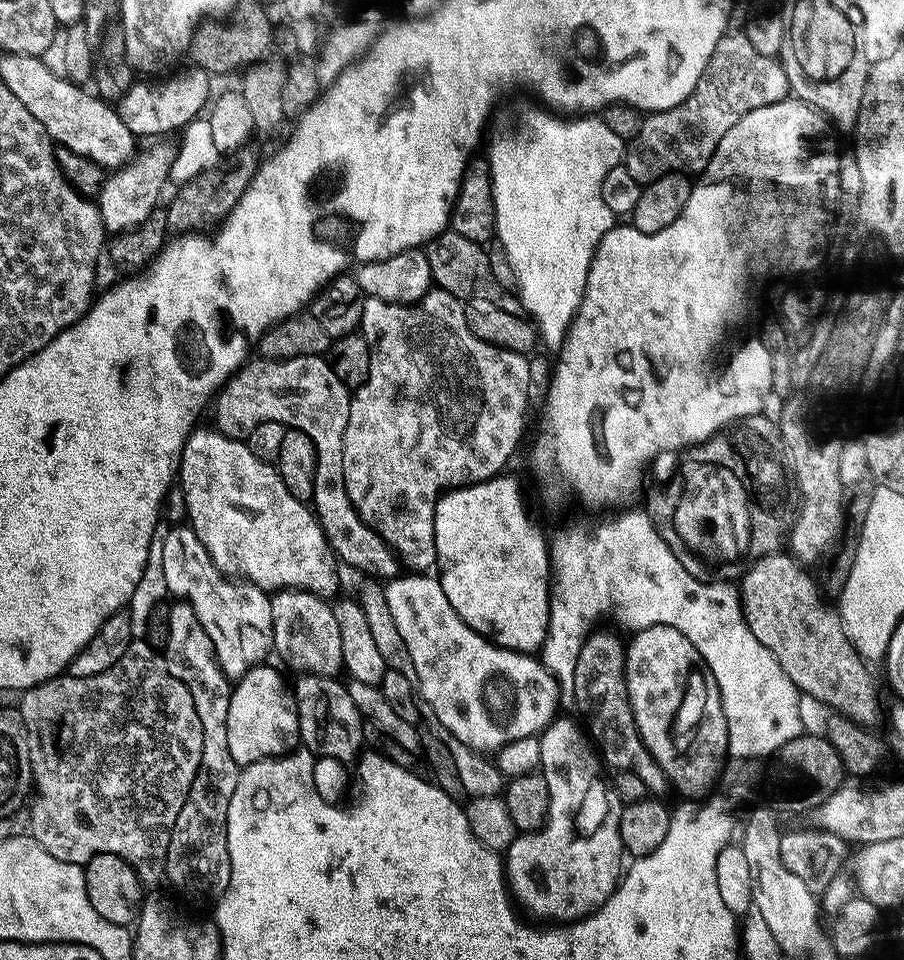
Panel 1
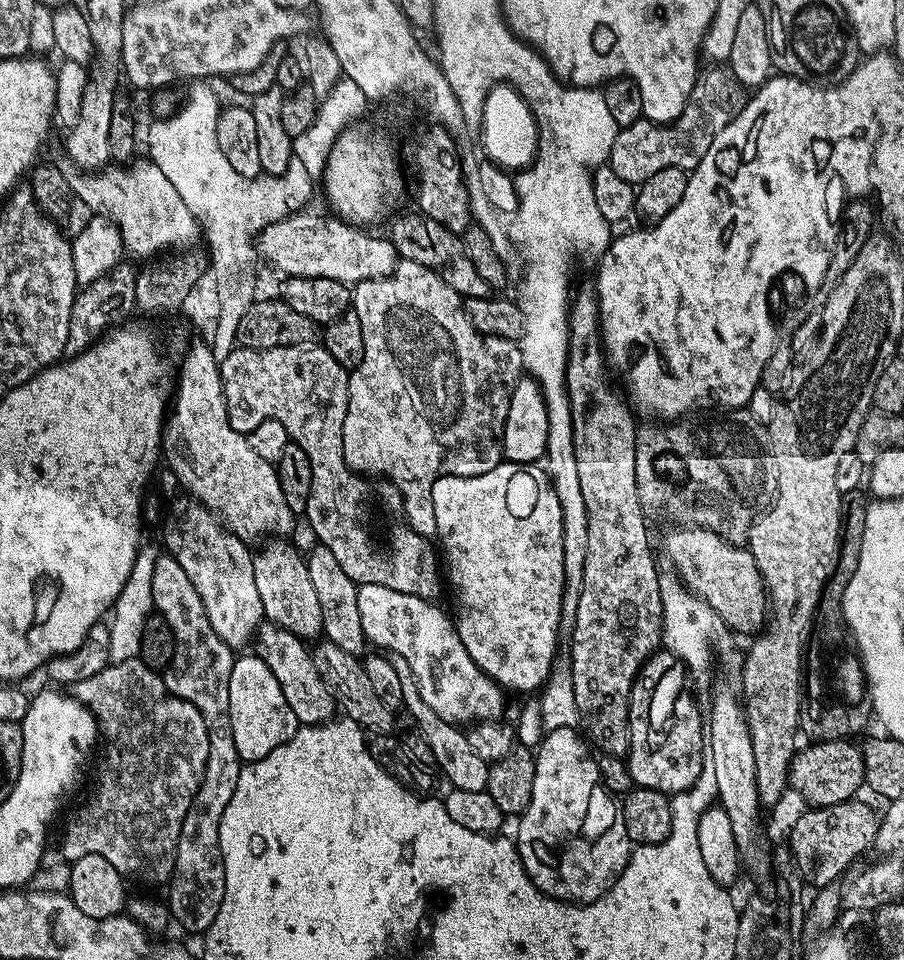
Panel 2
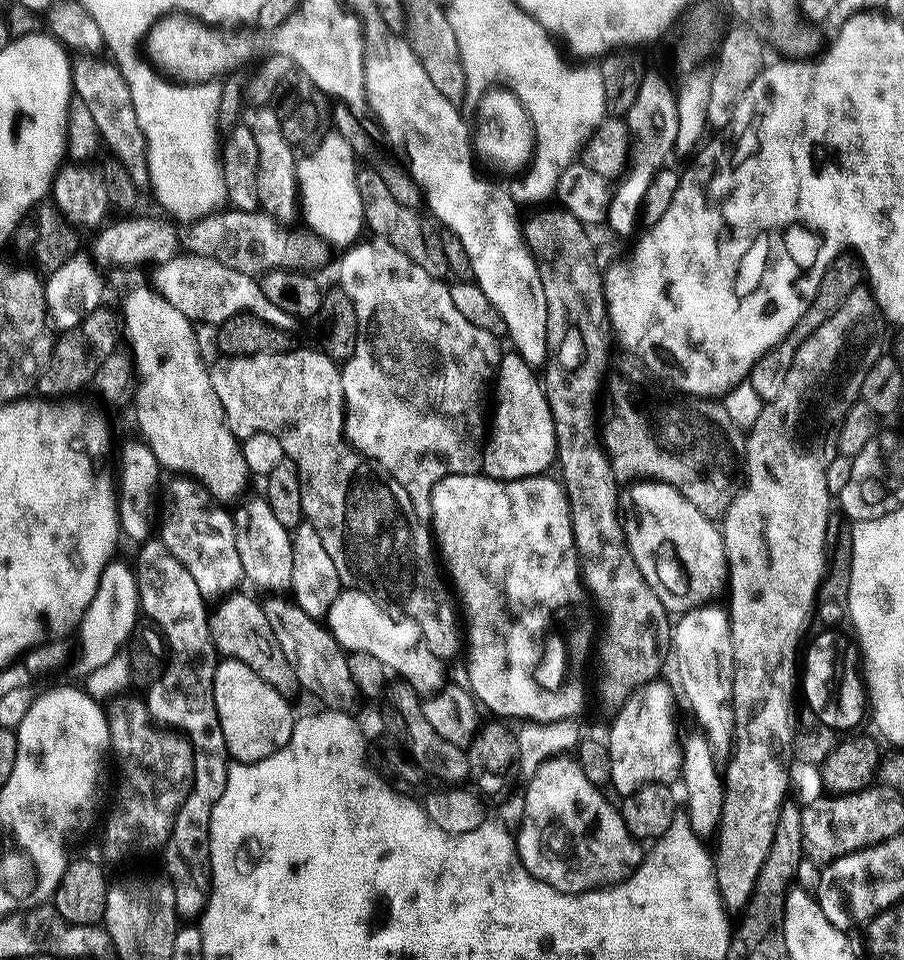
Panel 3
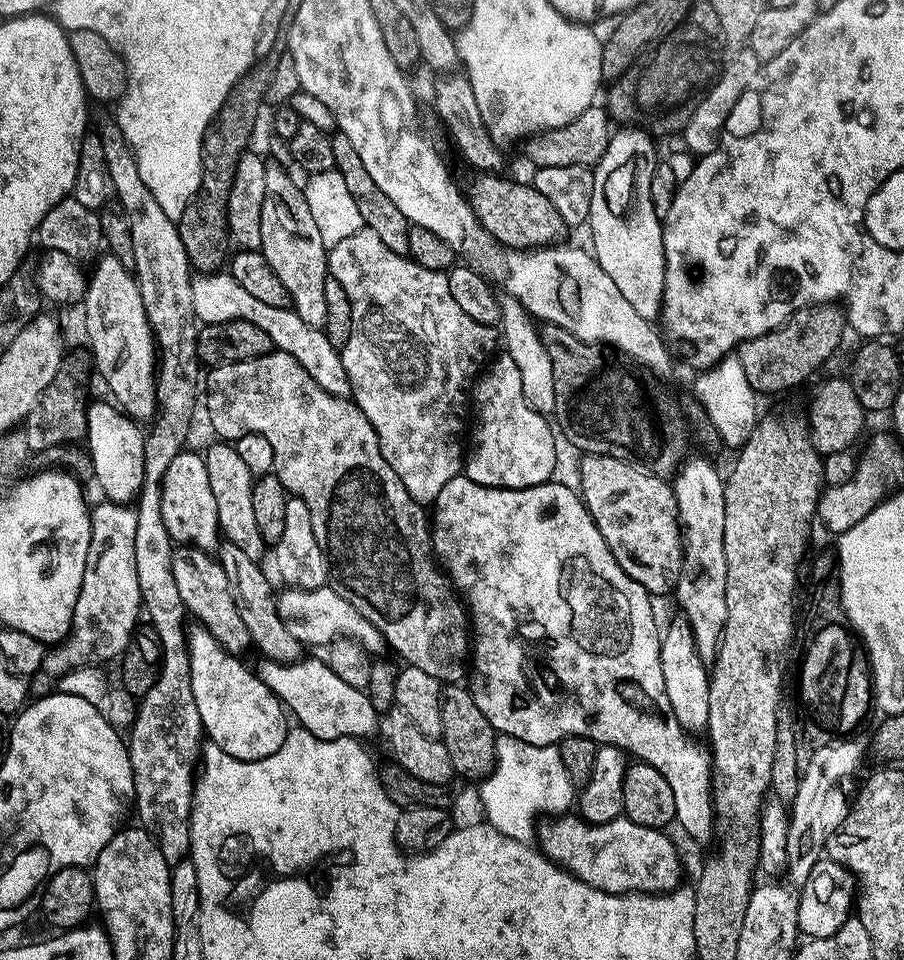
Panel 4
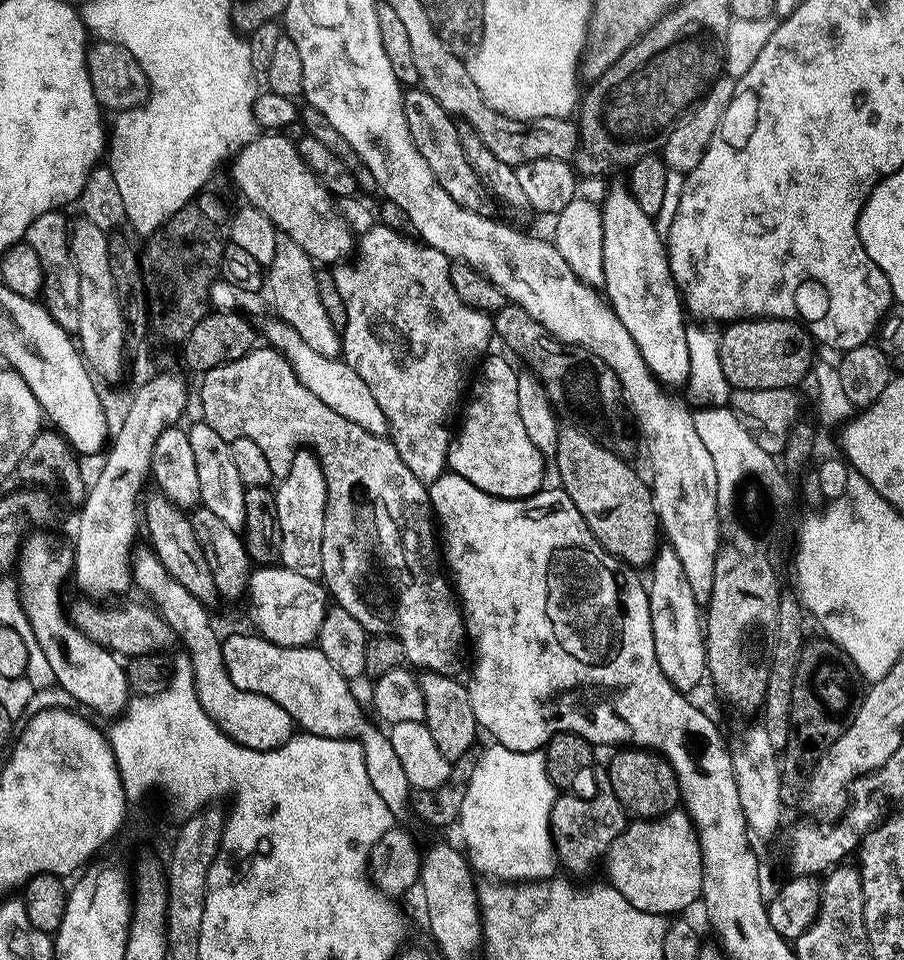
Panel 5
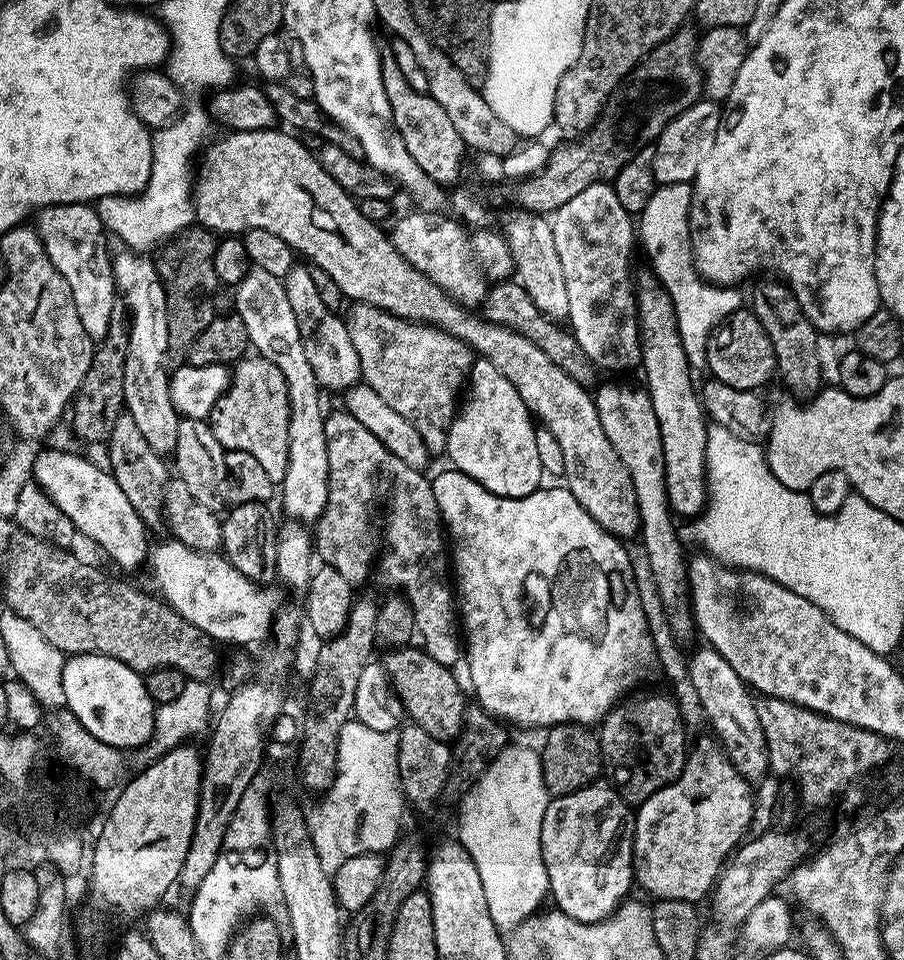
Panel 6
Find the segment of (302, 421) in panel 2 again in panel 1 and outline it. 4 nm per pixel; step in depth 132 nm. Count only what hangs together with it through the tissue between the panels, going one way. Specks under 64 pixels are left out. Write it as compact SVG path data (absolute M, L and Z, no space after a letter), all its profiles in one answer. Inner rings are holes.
M323 355L289 356L287 358L252 358L231 376L220 389L214 400L216 408L215 427L226 436L246 438L262 422L278 422L288 428L302 430L316 447L316 494L314 515L319 520L328 539L328 545L341 561L352 568L365 572L368 578L379 578L387 582L402 572L402 564L392 547L374 531L354 510L344 485L342 474L342 442L350 431L352 419L352 398L347 384L334 374L331 363Z

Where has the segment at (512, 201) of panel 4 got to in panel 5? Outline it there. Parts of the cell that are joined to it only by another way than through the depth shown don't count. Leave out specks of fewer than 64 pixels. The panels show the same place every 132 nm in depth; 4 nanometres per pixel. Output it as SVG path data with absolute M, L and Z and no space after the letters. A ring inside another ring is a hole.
M420 86L409 87L404 92L404 113L412 141L418 146L419 153L426 158L426 164L430 166L438 186L442 186L442 190L446 190L446 194L450 194L450 198L454 198L458 206L471 212L483 213L488 200L490 201L490 191L466 160L460 141L461 129L456 128L457 121L452 113Z

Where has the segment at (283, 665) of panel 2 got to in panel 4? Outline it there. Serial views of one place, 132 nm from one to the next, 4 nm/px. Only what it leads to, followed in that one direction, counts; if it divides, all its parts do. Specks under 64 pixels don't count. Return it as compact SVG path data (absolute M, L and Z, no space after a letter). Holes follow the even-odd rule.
M180 546L173 551L172 565L174 566L174 583L178 585L178 594L182 594L182 602L187 615L192 616L199 627L210 630L210 634L217 642L230 654L244 654L247 648L253 647L252 635L246 628L246 622L242 622L242 614L236 605L236 594L234 591L234 581L229 569L221 564L215 555L203 552L200 548L190 548Z

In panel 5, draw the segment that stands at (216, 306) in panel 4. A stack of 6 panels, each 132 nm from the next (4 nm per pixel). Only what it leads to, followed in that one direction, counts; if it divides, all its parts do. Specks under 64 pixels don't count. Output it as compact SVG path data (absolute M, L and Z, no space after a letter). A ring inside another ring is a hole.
M272 318L272 321L265 326L264 332L262 328L262 336L263 339L264 336L268 339L265 341L271 347L288 359L294 374L302 382L302 386L306 386L306 390L310 390L314 398L322 398L322 402L326 402L326 406L330 406L334 414L342 414L342 418L369 430L381 427L380 408L370 394L370 386L366 386L366 382L358 378L358 374L343 358L318 354L318 350L312 350L310 346L306 346L306 342L298 338L294 329L285 320L279 318Z

